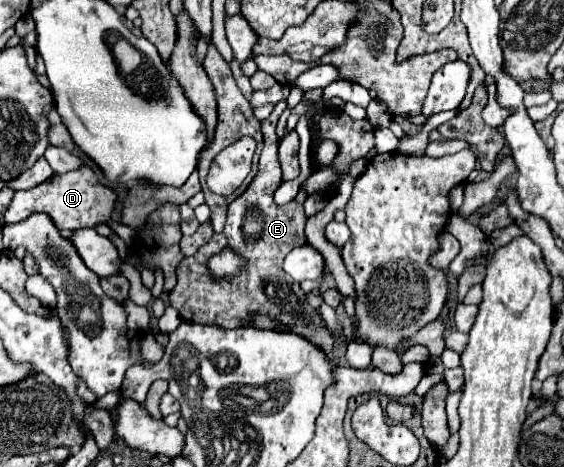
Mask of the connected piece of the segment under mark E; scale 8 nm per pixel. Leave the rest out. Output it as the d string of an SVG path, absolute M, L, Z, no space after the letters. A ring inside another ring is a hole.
M279 101L273 113L261 121L263 151L259 157L257 175L249 183L247 191L229 203L225 229L221 233L215 233L203 247L197 249L195 255L185 257L181 261L181 265L177 267L177 285L171 291L169 303L179 311L181 319L201 325L217 325L221 329L235 329L247 313L267 313L287 325L293 333L303 335L311 343L319 345L331 357L333 337L323 323L315 323L315 319L319 319L319 311L305 301L305 293L299 283L293 283L293 279L289 279L289 275L285 275L281 267L285 255L293 247L307 243L303 233L307 221L303 205L297 201L277 205L273 201L273 193L281 185L281 165L277 159L279 139L275 135L275 125L285 107L287 103ZM221 249L233 249L245 259L245 265L237 275L213 279L211 271L207 269L207 263L213 255L221 253Z

